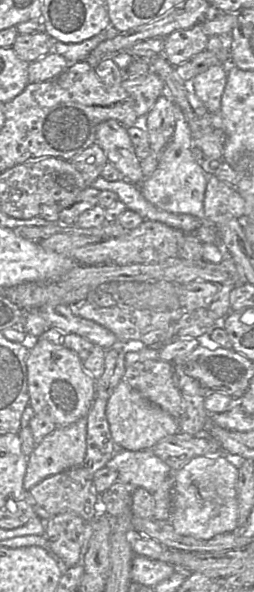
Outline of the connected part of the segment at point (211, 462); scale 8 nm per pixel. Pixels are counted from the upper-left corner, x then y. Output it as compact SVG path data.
M225 456L194 457L181 469L173 471L173 504L170 523L174 531L182 536L209 540L217 535L233 533L238 529L237 501L238 465Z

